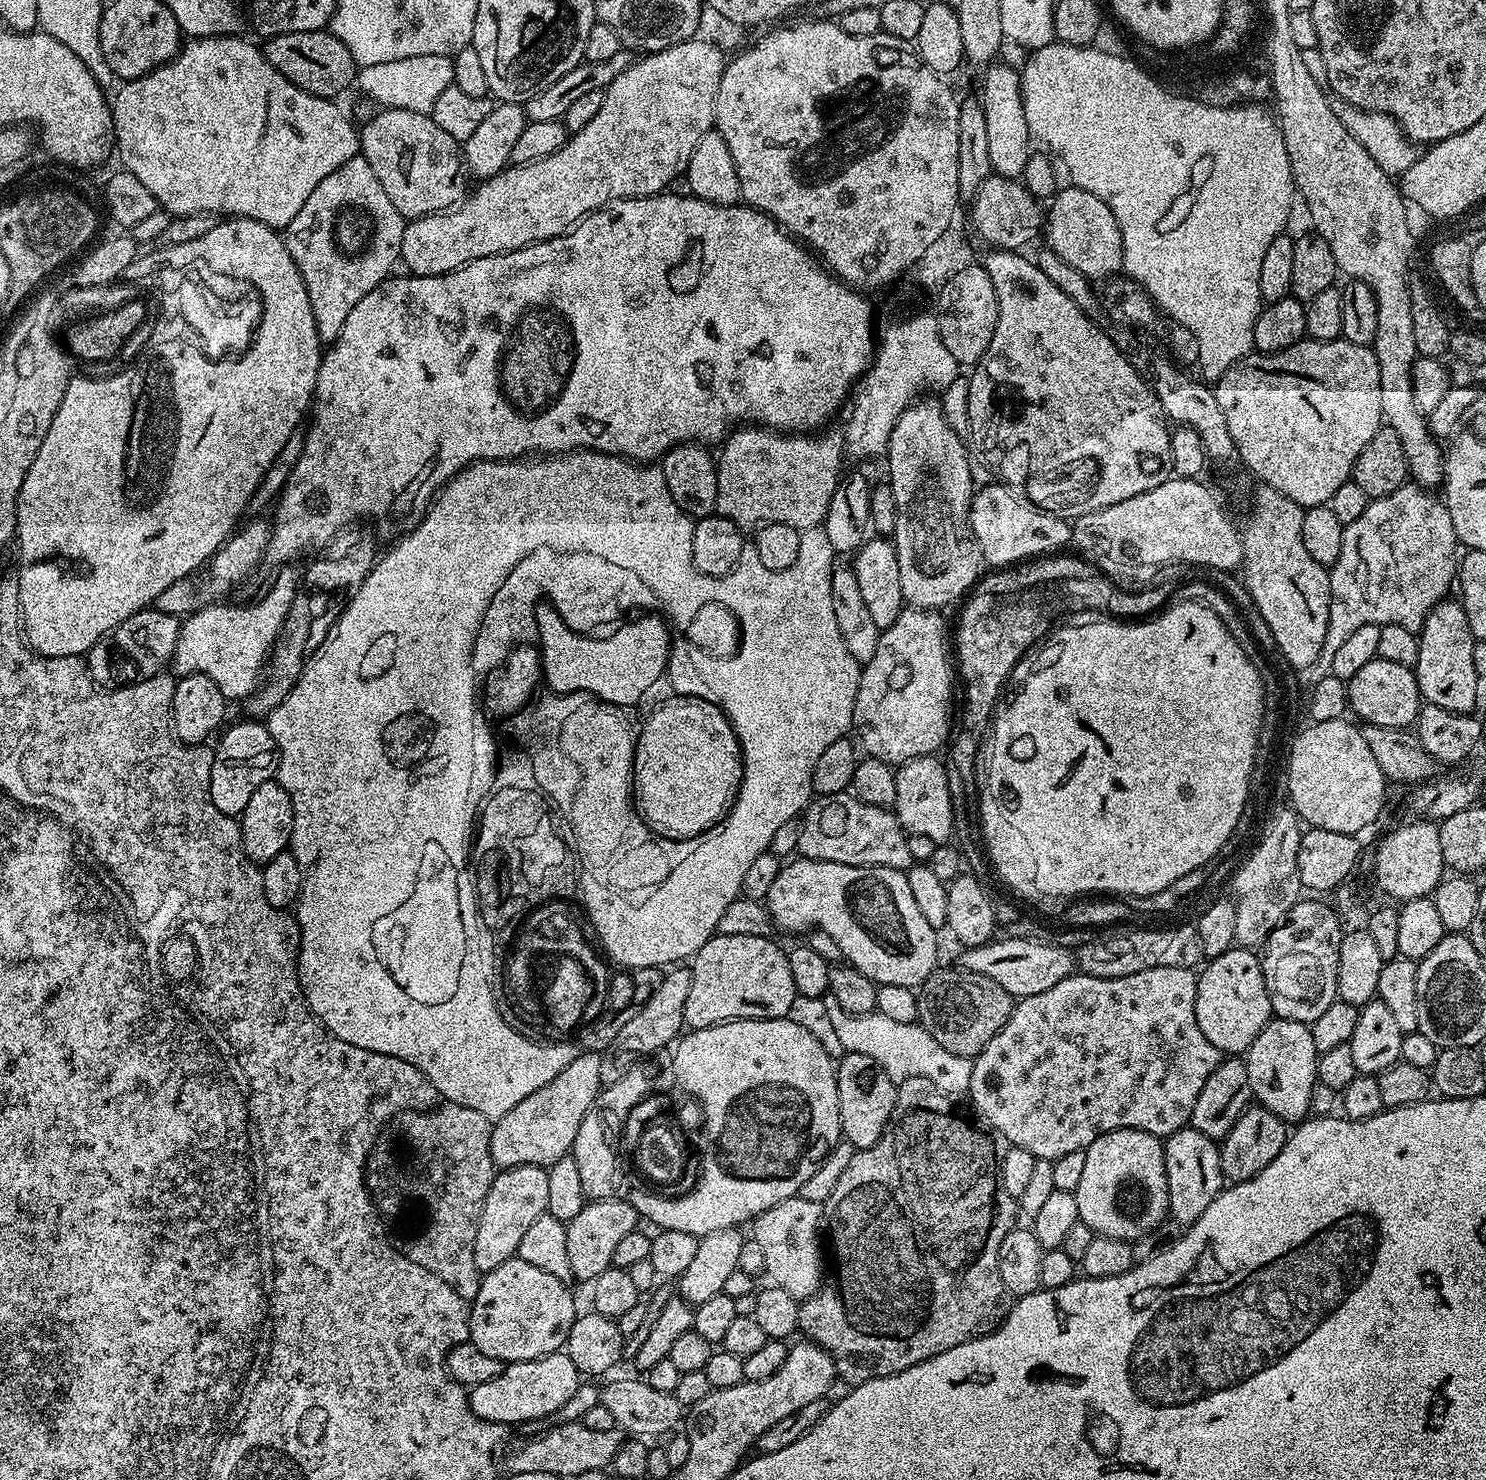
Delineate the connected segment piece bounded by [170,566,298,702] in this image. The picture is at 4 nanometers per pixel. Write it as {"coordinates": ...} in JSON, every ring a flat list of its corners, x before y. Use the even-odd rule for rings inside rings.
{"coordinates":[[292,566,281,567,277,572,280,573,273,578,272,589,253,604,217,602,183,617,171,671,177,677,206,674,228,702,251,696,261,683,272,647,288,617,290,602,296,597,298,572]]}

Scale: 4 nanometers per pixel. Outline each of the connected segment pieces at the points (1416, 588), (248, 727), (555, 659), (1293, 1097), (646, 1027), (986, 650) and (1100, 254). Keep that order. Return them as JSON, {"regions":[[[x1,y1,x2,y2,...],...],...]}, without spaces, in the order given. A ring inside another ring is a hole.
{"regions":[[[1405,482,1398,488,1392,489,1390,494,1378,496,1369,499,1366,510,1362,510,1362,514,1355,522,1344,525,1344,533,1342,534,1342,554,1338,554,1335,564,1330,568,1330,618,1326,626,1326,642,1322,642,1322,654,1318,654,1318,658,1308,668,1299,669,1298,676,1305,686,1311,686,1322,682,1322,678,1332,675,1332,663,1334,662,1334,653,1342,647,1342,642,1346,642,1346,638,1350,638,1350,634,1354,634,1354,630,1358,630,1358,626,1366,626,1367,624,1393,624,1394,626,1406,626,1406,630,1419,633,1420,627,1426,622,1426,618,1430,614,1430,610,1434,610,1434,606,1438,606,1449,595,1448,592,1453,591,1454,585,1458,580,1458,541,1454,534,1454,522,1450,522,1450,514,1448,507,1444,504,1443,499,1439,495,1433,494,1429,489,1420,487,1415,482]],[[244,718,241,724,230,724,223,729,224,737,214,744,210,766,210,802,214,802,222,814,239,818,254,790,258,790,262,782,275,777,280,752,276,749,267,723,256,718]],[[541,602,537,606,536,618,537,618,537,634,540,638,540,665,543,668,544,682,548,684,548,687,554,691,554,693,573,693,573,692,588,692,592,696,596,696,598,699,605,700,608,703,615,704,617,708,621,710,628,710,631,704,636,704,656,683,660,680,660,675,664,676,668,671,668,658,669,653,672,650,673,637,670,635,670,628,667,623,659,615,656,614,644,614,640,616,644,621,644,632,623,632,620,627,612,630,609,636,598,636,602,634,584,635,582,633,575,632,567,625,566,620,563,619,559,610,556,608,555,603]],[[1273,1018,1254,1038,1246,1053,1244,1065,1250,1074,1255,1103,1270,1110,1285,1122,1300,1122,1309,1115,1312,1094,1318,1087,1314,1034,1309,1025]],[[676,966,665,971,660,985,647,993,648,1001,636,1013,633,1011,629,1015,626,1026,622,1026,618,1038,614,1038,607,1052,603,1053,601,1085,618,1082,618,1078,622,1078,627,1068,634,1067,641,1058,656,1054,659,1048,666,1047,668,1043,671,1045,681,1035,685,1027,686,994,690,994,691,977,692,970,688,966]],[[1045,554,1039,558,1033,558,1027,562,1021,562,1015,566,1005,567,997,576,985,575,983,579,979,581,973,587,970,595,963,601,962,607,964,609,960,612,960,625,956,628,956,640,954,636,954,656,960,659,960,668,958,664,958,676,964,679,964,717,960,720,960,733,955,736,951,741,952,744,952,760,950,760,951,767,958,770,958,774,962,774,962,786,966,786,966,794,969,798,975,797,977,795,976,791,976,755,980,749,981,744,984,743,986,739,986,733,989,731,990,725,994,719,994,713,996,711,996,706,998,701,1001,699,1002,693,1007,685,1008,676,1014,670,1014,666,1018,661,1028,652,1029,648,1035,648,1037,645,1043,641,1044,637,1048,635,1049,632,1053,631,1054,623,1052,624,1052,619,1055,616,1060,616,1063,612,1088,612,1093,608,1093,613,1096,614,1107,614,1109,617,1116,618,1116,592,1120,589,1121,585,1117,583,1113,577,1105,576,1099,568,1093,566,1089,561,1081,558,1079,555,1073,554,1073,556,1064,556,1065,554]],[[1075,186,1061,187,1050,201,1046,212,1047,247,1062,262,1078,270,1086,279,1093,282,1104,280,1107,276,1119,273,1124,267,1124,247,1122,246,1122,230,1118,230,1118,218,1102,202,1102,198,1094,198,1086,190]]]}

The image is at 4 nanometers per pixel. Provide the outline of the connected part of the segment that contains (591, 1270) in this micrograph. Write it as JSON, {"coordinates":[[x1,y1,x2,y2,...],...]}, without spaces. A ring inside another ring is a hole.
{"coordinates":[[623,1198,614,1200,588,1200,582,1210,572,1220,567,1221,568,1229,566,1238,562,1242,564,1248,563,1259,566,1268,569,1268,578,1279,591,1282,602,1274,602,1270,612,1267,614,1250,618,1241,626,1234,637,1231,636,1216,638,1220,638,1208],[568,1259,568,1264,567,1260]]}

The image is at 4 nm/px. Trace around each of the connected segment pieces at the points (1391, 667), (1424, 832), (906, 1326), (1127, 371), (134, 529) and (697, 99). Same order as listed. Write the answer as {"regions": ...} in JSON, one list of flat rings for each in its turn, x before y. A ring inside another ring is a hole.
{"regions":[[[1377,658,1366,662,1366,666,1362,666,1362,670,1347,681,1347,686,1349,709,1353,713,1356,711,1364,724,1401,730,1411,729,1415,725,1422,707,1422,697,1413,669]],[[1423,818,1413,821,1413,824,1400,824,1393,832,1386,833,1376,848,1376,884,1392,902,1431,896,1446,875,1439,827]],[[926,1078,899,1081,894,1110,882,1138,878,1138,873,1148,861,1148,854,1158,850,1158,850,1166,846,1166,842,1178,838,1178,838,1186,834,1186,834,1194,830,1194,826,1202,827,1207,832,1207,832,1213,826,1216,826,1232,832,1235,832,1252,836,1255,836,1272,840,1275,840,1312,836,1308,830,1309,825,1320,819,1320,816,1316,808,1320,807,1317,803,1321,802,1332,808,1335,805,1337,811,1343,826,1349,836,1367,837,1377,841,1381,845,1380,848,1386,910,1370,910,1366,926,1362,938,1354,946,1354,946,1350,954,1350,954,1346,962,1346,962,1342,988,1336,1008,1316,1010,1297,1006,1286,1002,1286,1002,1274,998,1274,998,1246,1002,1246,1002,1238,1006,1238,1006,1234,1017,1223,1018,1200,1000,1187,1000,1132,990,1126,990,1122,980,1119,975,1111,967,1107,959,1108,956,1103,953,1097,947,1092,939,1092,934,1082]],[[992,250,987,253,989,256,982,260,984,265,984,269,986,270,986,274,990,274,990,282,994,282,994,290,998,294,998,326,994,326,994,338,990,338,990,346,986,346,986,354,982,354,982,358,977,364,971,369,970,375,968,376,968,385,970,386,970,410,968,411,968,432,970,433,970,437,972,436,972,440,976,443,976,448,979,455,982,457,985,464,988,465,989,468,993,468,993,466,998,466,1000,462,1002,462,1002,470,1006,470,1004,468,1004,462,1006,462,1006,450,1010,450,1010,442,1026,442,1026,446,1024,446,1024,452,1026,452,1026,456,1032,456,1032,466,1036,466,1036,464,1040,464,1042,469,1044,468,1056,468,1057,465,1061,466,1063,469,1067,469,1069,466,1076,464,1080,460,1086,459,1096,459,1100,464,1100,476,1104,479,1102,482,1102,488,1097,488,1098,490,1104,490,1104,496,1098,496,1100,500,1104,498,1104,508,1106,506,1114,506,1114,502,1116,502,1116,476,1122,476,1122,474,1126,474,1126,478,1128,478,1128,474,1130,474,1130,484,1134,484,1136,488,1138,488,1138,494,1142,494,1143,492,1149,492,1150,490,1154,490,1154,486,1162,486,1162,482,1166,482,1167,480,1173,479,1174,473,1172,470,1172,463,1170,462,1170,454,1156,454,1152,448,1148,448,1148,442,1140,442,1140,440,1120,440,1120,436,1116,436,1116,424,1120,422,1120,424,1126,424,1126,426,1150,426,1150,428,1156,428,1156,432,1160,432,1160,428,1162,428,1162,440,1166,439,1167,436,1170,435,1170,424,1164,415,1164,411,1162,410,1162,406,1158,402,1158,398,1154,394,1154,390,1150,390,1150,386,1144,378,1138,374,1138,370,1135,366,1132,365,1131,360,1128,359,1127,355,1122,351,1121,348,1116,345,1115,339,1111,335,1107,336,1106,333,1103,332,1102,329,1096,325,1097,321,1093,319,1093,317,1087,316,1085,312,1083,312,1076,303,1073,302,1070,298,1066,298,1066,294,1062,294,1062,290,1058,290,1058,286,1054,286,1054,282,1050,282,1050,278,1046,278,1046,274,1042,274,1042,270,1039,266,1034,263,1031,259,1028,260,1016,250]],[[224,218,218,226,214,226,214,230,209,230,204,237,197,238,194,242,169,248,157,247,155,251,157,262,164,265,172,260,176,260,176,264,184,264,188,256,204,256,215,268,224,268,224,272,236,272,236,276,248,276,248,280,256,280,256,284,264,288,264,300,268,300,268,316,264,316,264,328,260,328,260,344,252,348,252,356,248,356,244,364,220,364,220,368,216,368,216,364,212,364,210,358,206,358,195,343,192,345,183,344,180,340,164,340,161,344,154,345,141,360,134,361,132,368,117,376,91,380,88,376,73,375,72,381,66,386,66,394,62,394,62,406,58,406,58,414,54,414,54,422,50,422,50,430,46,430,46,438,42,438,42,446,38,446,34,462,30,462,30,470,26,470,26,478,22,478,22,490,18,490,16,503,14,540,17,545,20,543,21,568,20,572,15,573,15,578,20,595,20,619,28,647,39,656,83,657,97,642,112,634,108,632,123,626,126,618,155,605,162,590,167,590,174,586,174,582,203,569,237,529,236,519,247,513,250,498,254,490,258,490,258,482,262,482,266,470,270,470,270,462,274,462,278,450,286,446,290,434,301,427,300,419,303,416,305,419,306,413,314,404,322,341,314,322,314,312,310,310,306,282,302,282,302,274,298,266,294,266,294,258,290,258,290,250,277,229,266,226,260,220]],[[700,39,683,40,681,44,675,44,661,52,649,52,633,59,632,65,626,70,622,70,622,74,618,74,618,78,614,78,614,82,610,82,610,86,604,89,602,106,598,109,598,114,594,114,594,119,587,126,582,126,582,130,571,133,562,146,562,150,554,150,554,154,550,154,550,158,542,158,538,162,530,162,529,164,512,164,504,171,494,174,489,180,479,181,475,185,477,188,473,190,472,197,470,197,470,192,467,198,461,199,459,204,449,208,447,212,435,212,417,220,407,221,402,234,402,250,400,251,400,260,408,267,405,269,413,276,437,276,453,272,456,268,474,262,483,256,497,256,503,252,513,252,524,248,528,244,536,244,540,240,553,240,555,236,564,235,573,226,579,224,585,216,603,208,605,204,634,196,655,196,663,193,667,189,664,187,674,183,679,176,681,179,687,173,690,154,694,154,694,146,698,146,702,134,713,131,716,119,714,98,718,94,718,82,722,78,726,63,726,55,724,56,723,50,718,45]]]}

